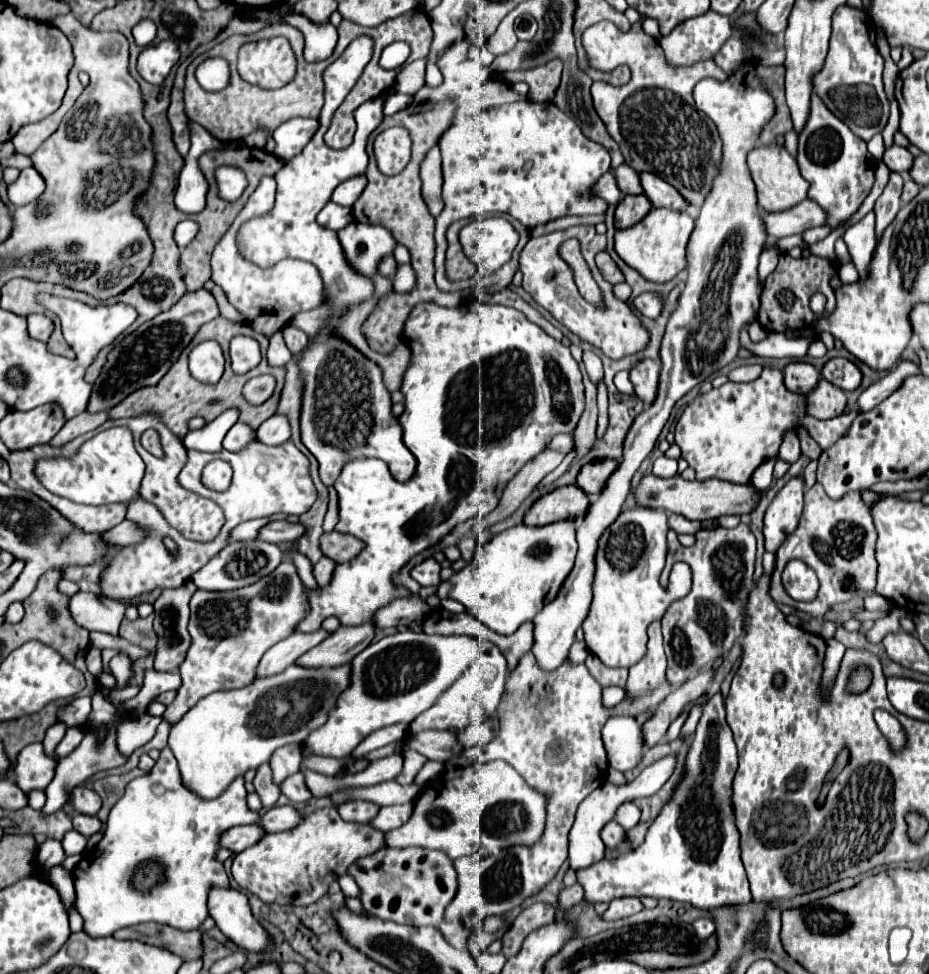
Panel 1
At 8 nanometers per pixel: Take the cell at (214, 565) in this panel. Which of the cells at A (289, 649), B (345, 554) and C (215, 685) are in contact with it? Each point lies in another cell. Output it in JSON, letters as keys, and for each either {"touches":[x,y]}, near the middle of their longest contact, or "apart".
{"A":"apart","B":"apart","C":{"touches":[245,585]}}

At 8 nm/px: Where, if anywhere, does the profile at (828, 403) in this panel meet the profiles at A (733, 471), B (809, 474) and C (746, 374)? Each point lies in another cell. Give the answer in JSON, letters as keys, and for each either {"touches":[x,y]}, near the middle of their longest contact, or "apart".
{"A":{"touches":[817,417]},"B":"apart","C":"apart"}

